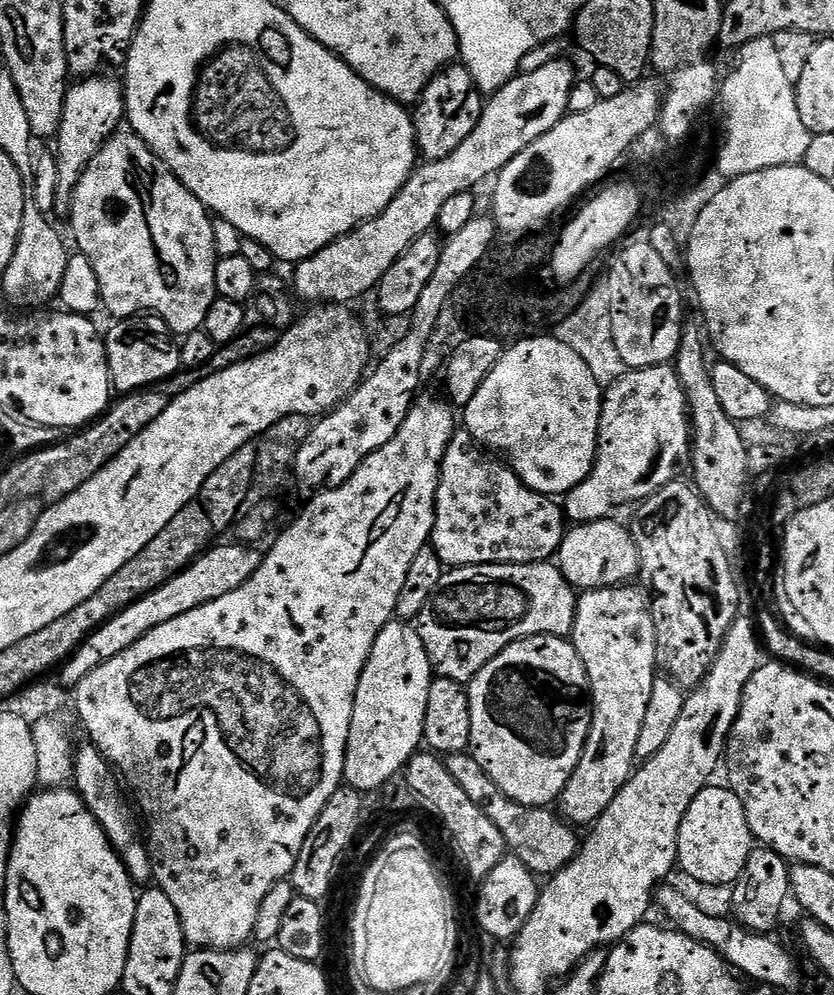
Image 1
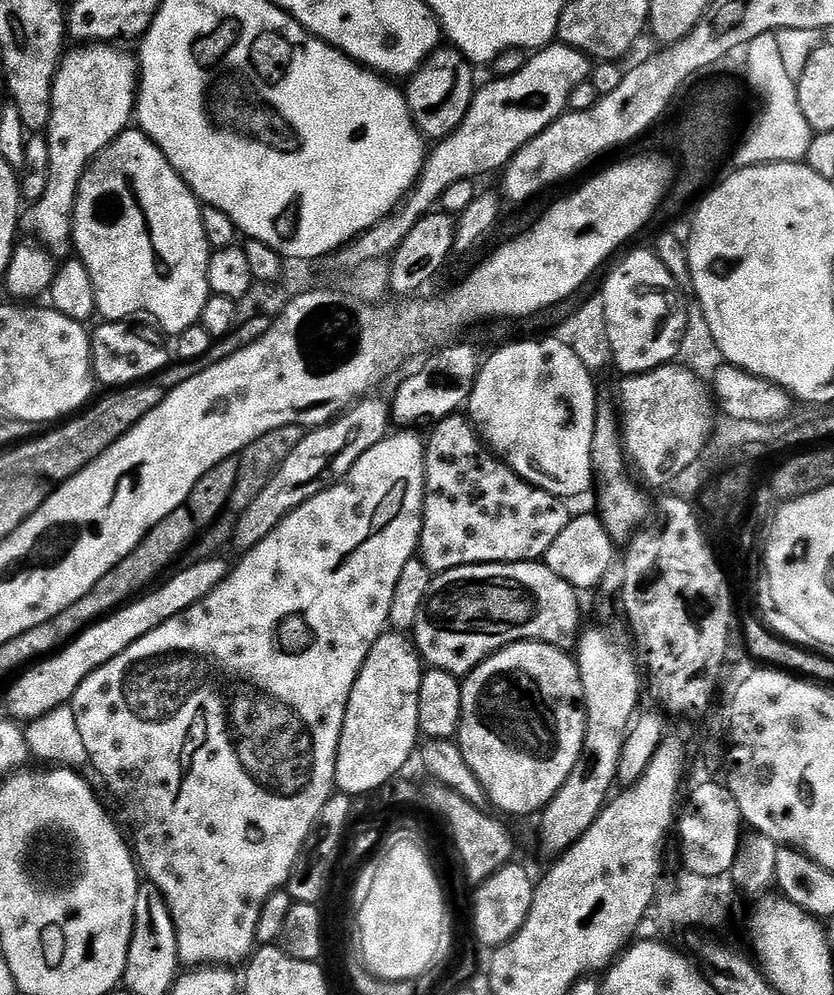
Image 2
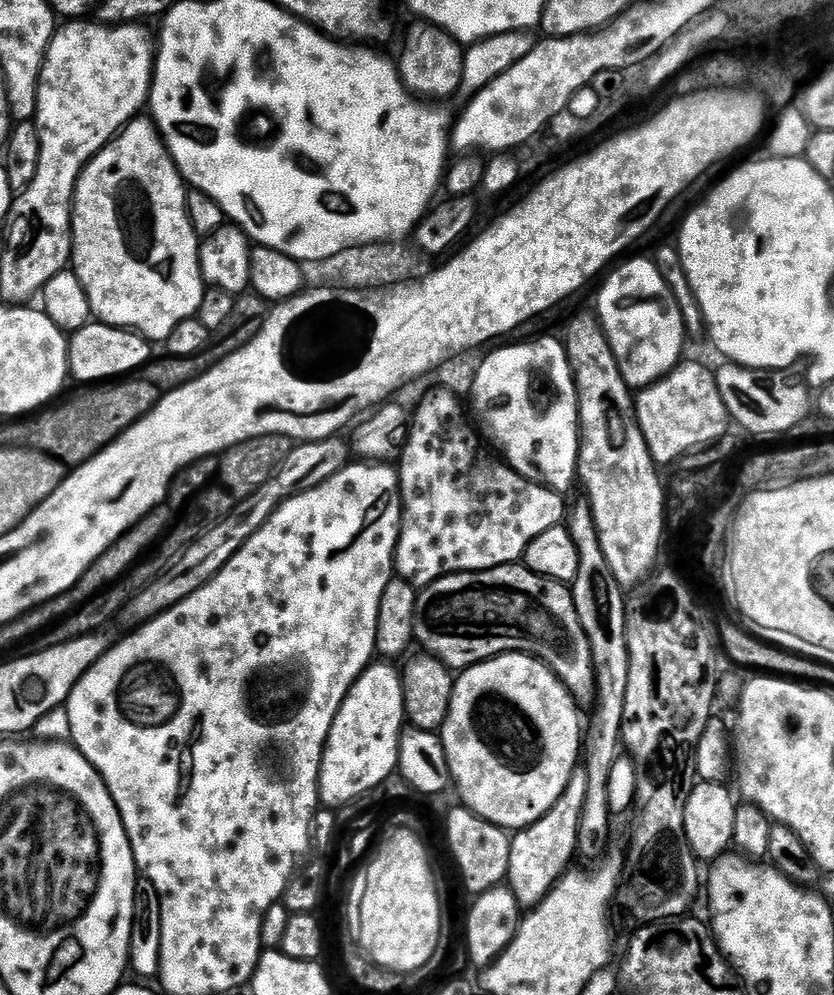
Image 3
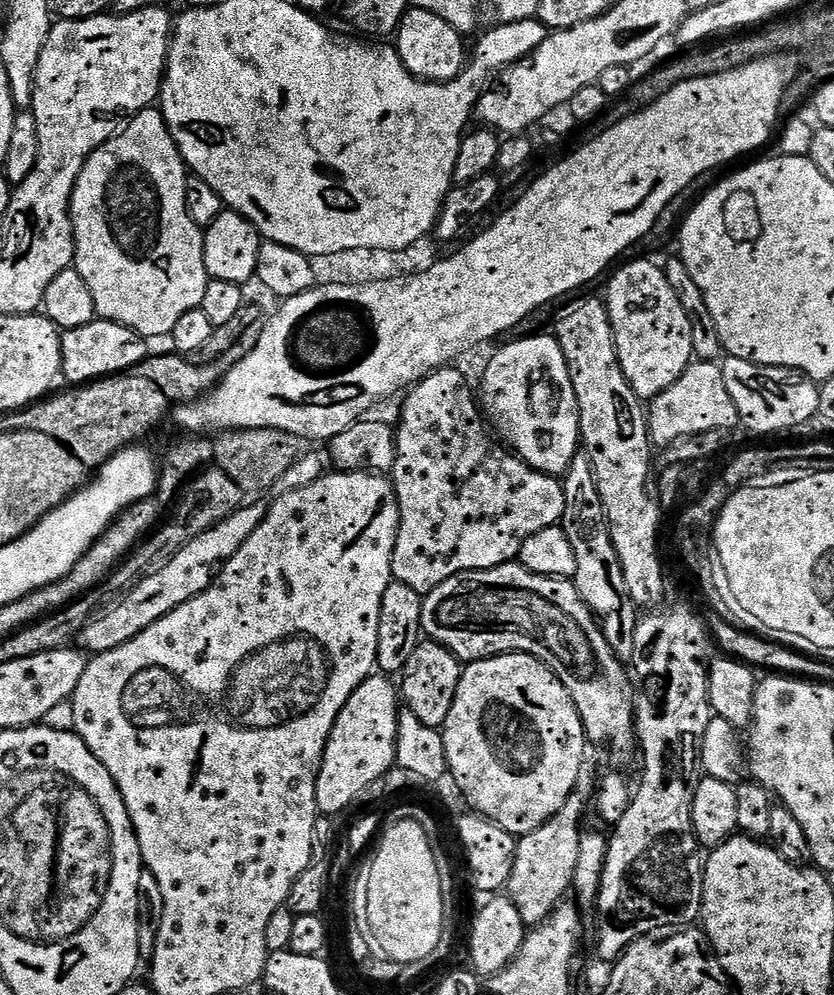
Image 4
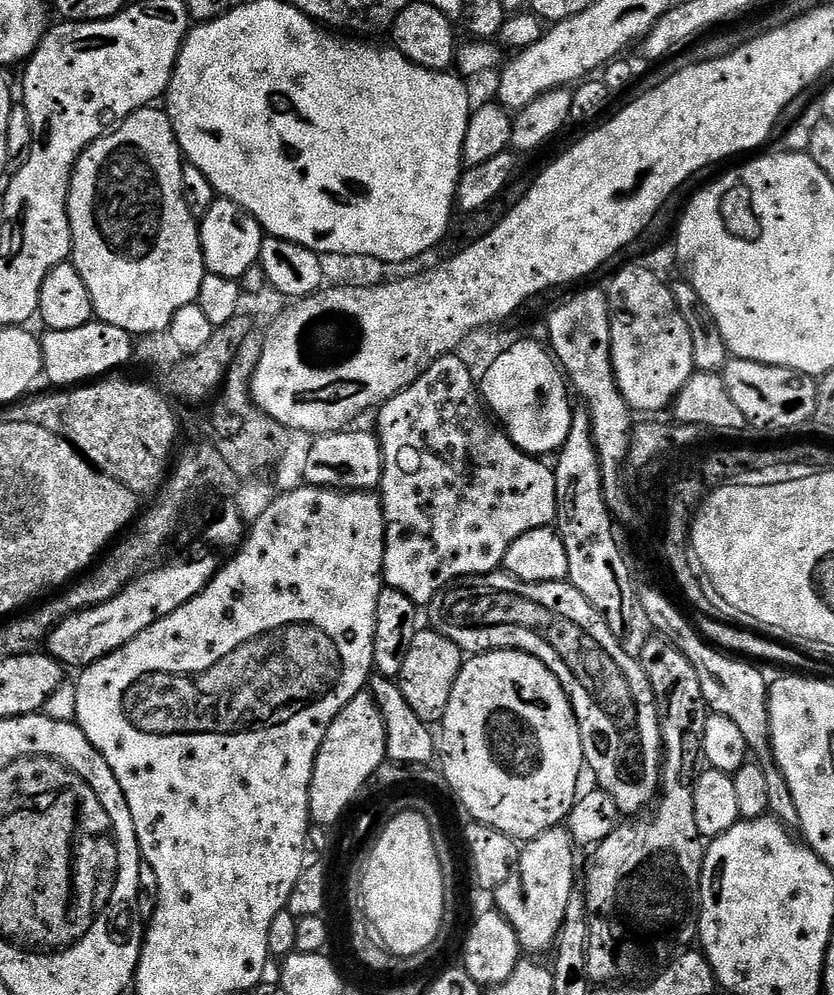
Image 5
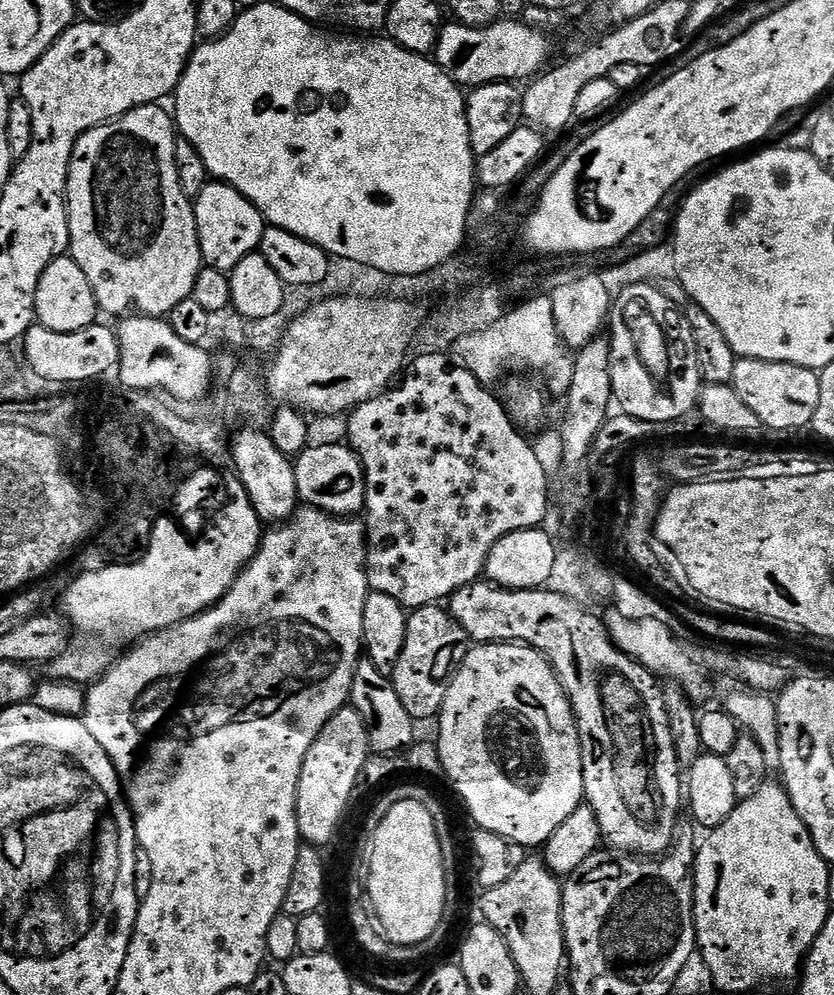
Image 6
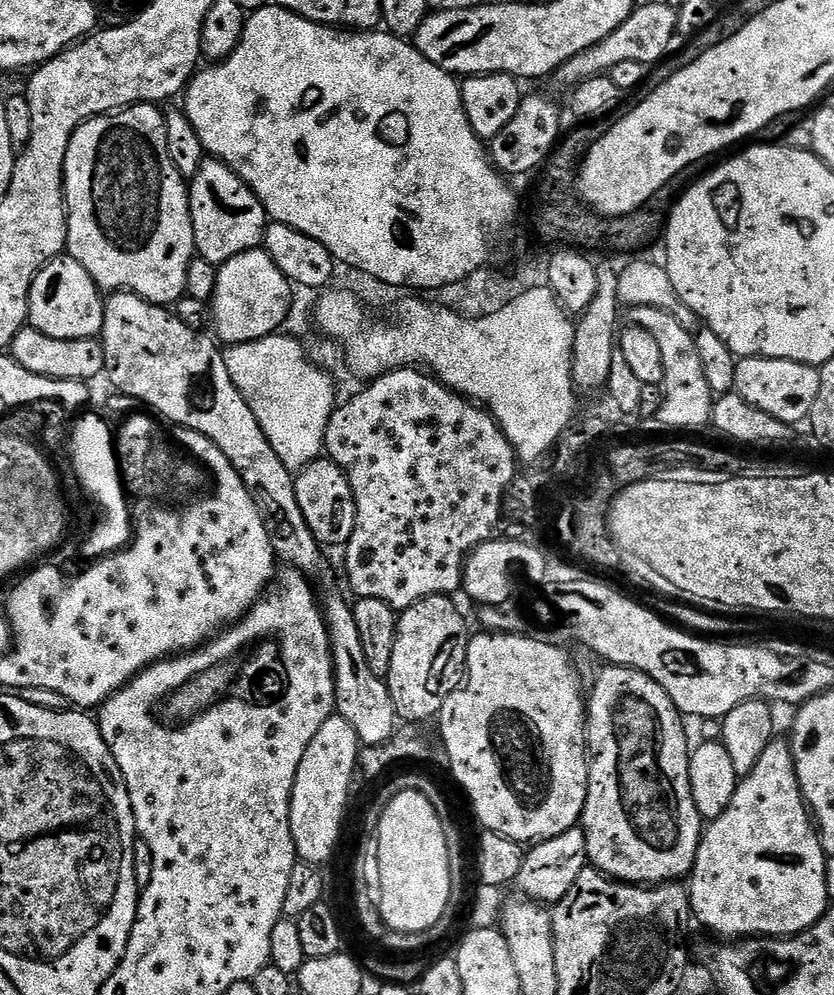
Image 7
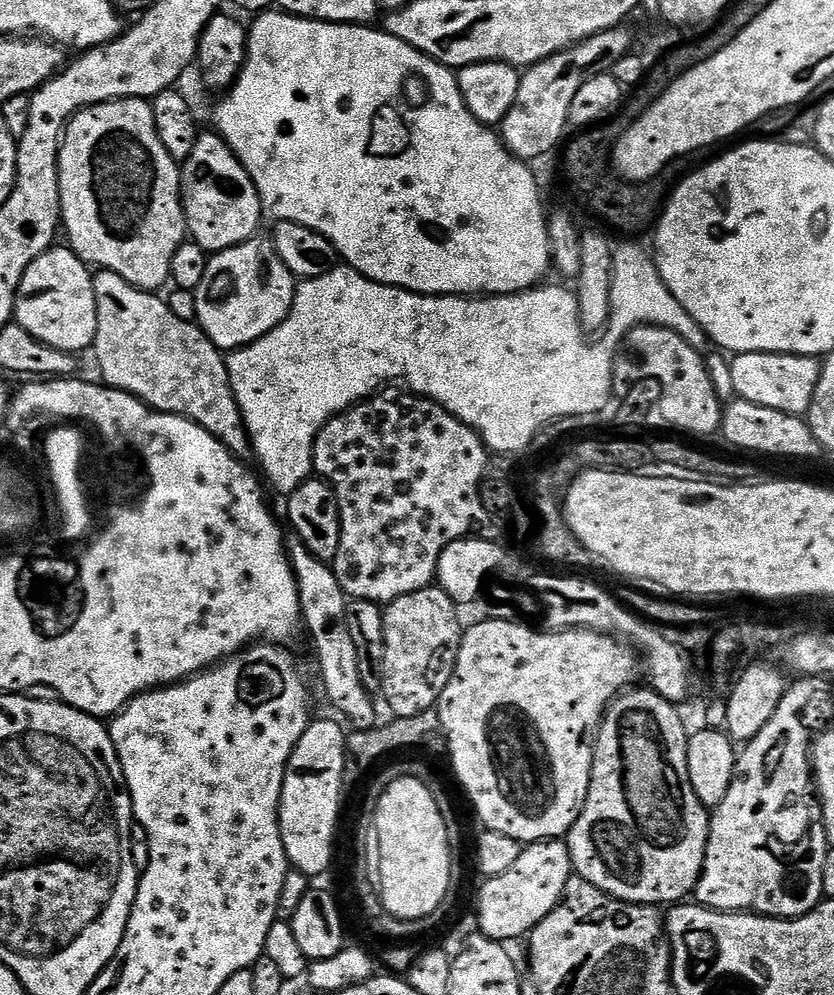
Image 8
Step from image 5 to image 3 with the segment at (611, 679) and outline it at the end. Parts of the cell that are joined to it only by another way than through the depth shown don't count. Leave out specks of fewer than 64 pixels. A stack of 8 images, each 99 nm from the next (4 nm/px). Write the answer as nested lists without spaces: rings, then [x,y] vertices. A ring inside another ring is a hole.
[[[523,563],[503,564],[490,570],[481,572],[455,572],[449,576],[443,576],[442,579],[429,584],[416,597],[416,640],[421,644],[425,653],[437,656],[437,658],[453,670],[463,670],[472,667],[474,664],[481,664],[484,660],[493,660],[496,656],[503,656],[505,652],[527,652],[535,654],[543,660],[553,672],[559,674],[564,684],[572,691],[572,695],[577,698],[583,696],[591,697],[596,691],[596,667],[592,665],[592,651],[586,630],[578,618],[576,603],[572,597],[572,589],[567,584],[562,584],[558,580],[552,580],[548,576],[539,576],[538,573],[529,570]]]

